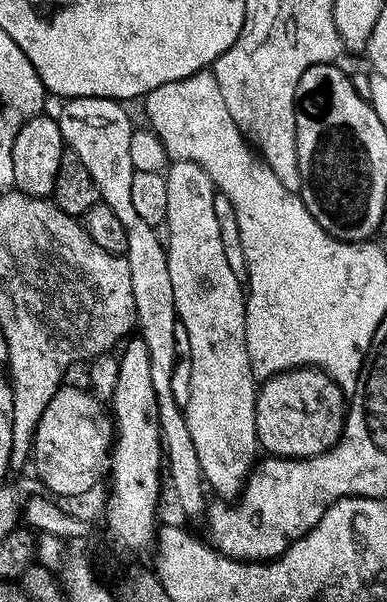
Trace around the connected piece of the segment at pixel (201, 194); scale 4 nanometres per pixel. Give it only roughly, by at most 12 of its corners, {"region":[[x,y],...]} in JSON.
{"region":[[173,161],[167,267],[187,431],[233,499],[259,457],[242,278],[213,180]]}

